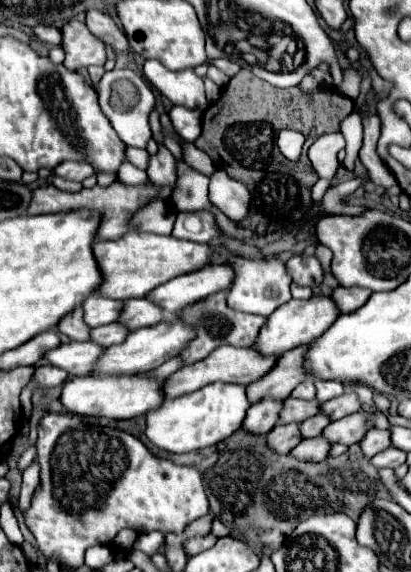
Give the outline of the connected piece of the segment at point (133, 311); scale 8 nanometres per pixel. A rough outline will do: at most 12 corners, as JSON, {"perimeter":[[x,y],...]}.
{"perimeter":[[151,299],[125,301],[129,329],[157,325],[165,317]]}

